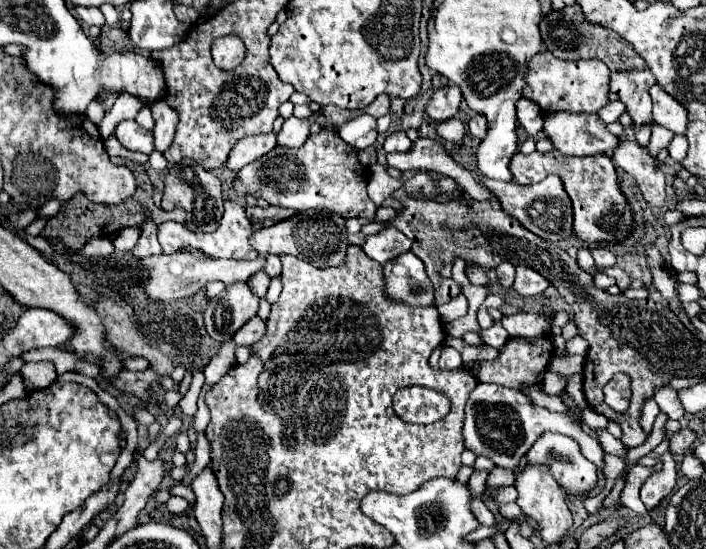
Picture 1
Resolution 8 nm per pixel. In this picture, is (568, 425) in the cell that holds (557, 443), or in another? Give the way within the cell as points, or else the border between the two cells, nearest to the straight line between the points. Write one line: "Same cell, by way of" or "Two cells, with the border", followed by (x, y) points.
Two cells, with the border (539, 441), (540, 437), (548, 431), (566, 434), (574, 438), (580, 444), (583, 456), (597, 467), (599, 476)

